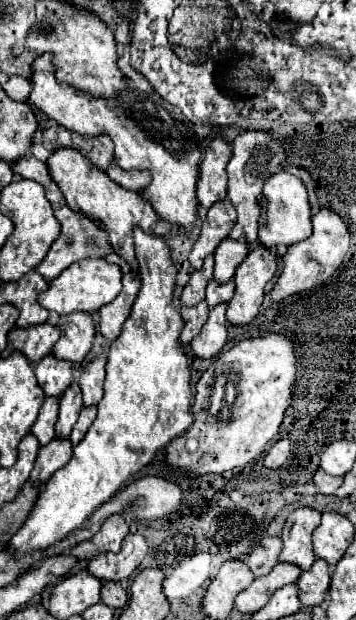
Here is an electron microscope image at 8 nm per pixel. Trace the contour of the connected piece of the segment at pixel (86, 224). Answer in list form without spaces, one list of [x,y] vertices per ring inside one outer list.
[[[60,206],[54,214],[56,214],[58,222],[62,224],[62,232],[60,232],[60,236],[54,240],[54,244],[52,244],[52,248],[48,250],[46,258],[44,258],[44,260],[38,264],[38,268],[36,268],[46,280],[58,278],[60,272],[64,272],[64,270],[66,270],[70,264],[74,264],[74,262],[80,262],[80,260],[84,260],[84,258],[104,258],[104,256],[108,256],[108,254],[114,252],[114,248],[112,248],[110,242],[108,242],[108,232],[106,232],[98,222],[94,222],[92,218],[88,218],[88,216],[84,216],[84,214],[78,214],[78,212],[70,210],[68,206]]]

